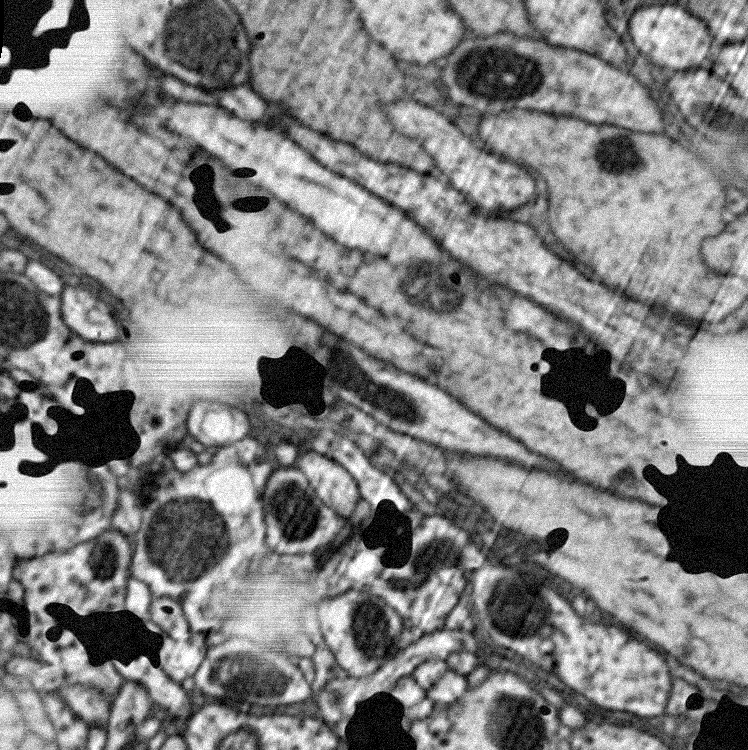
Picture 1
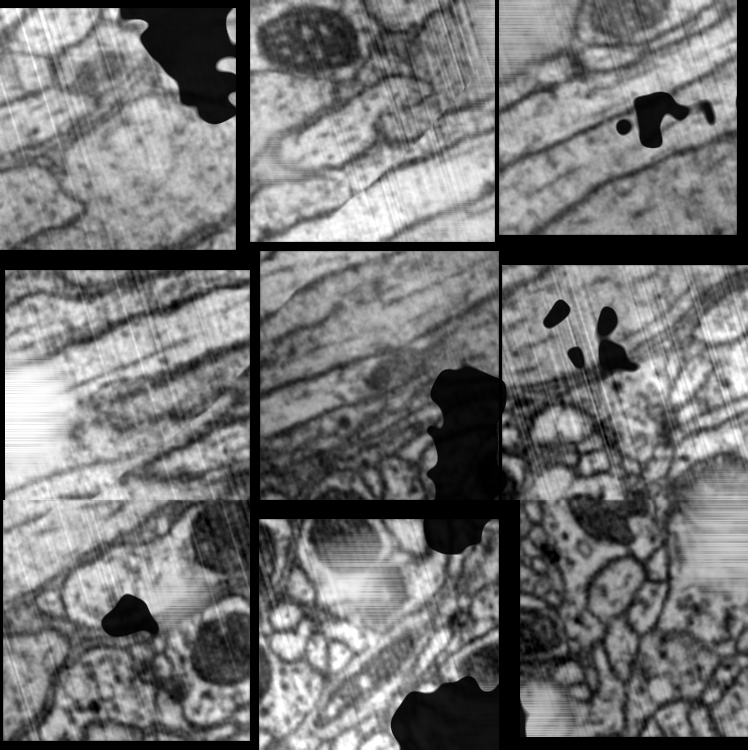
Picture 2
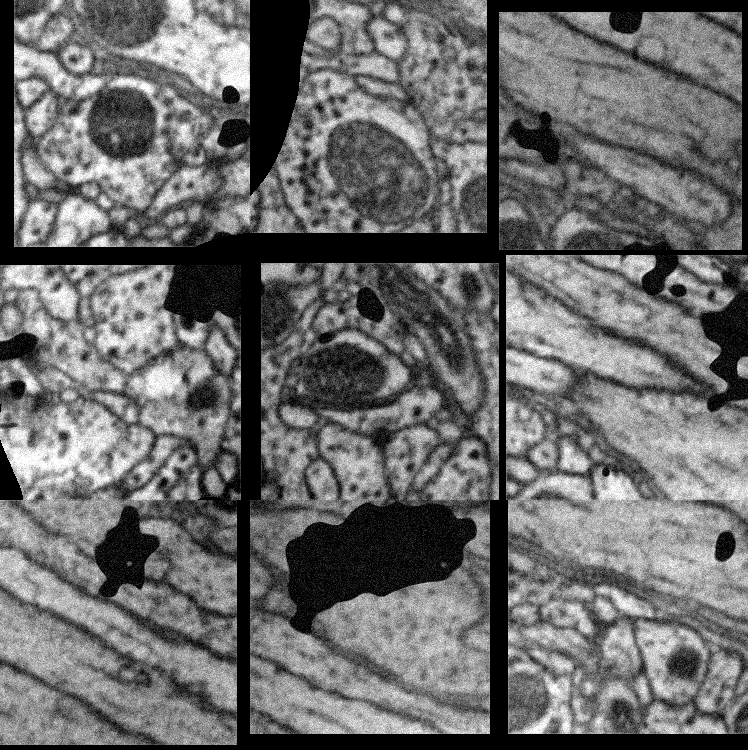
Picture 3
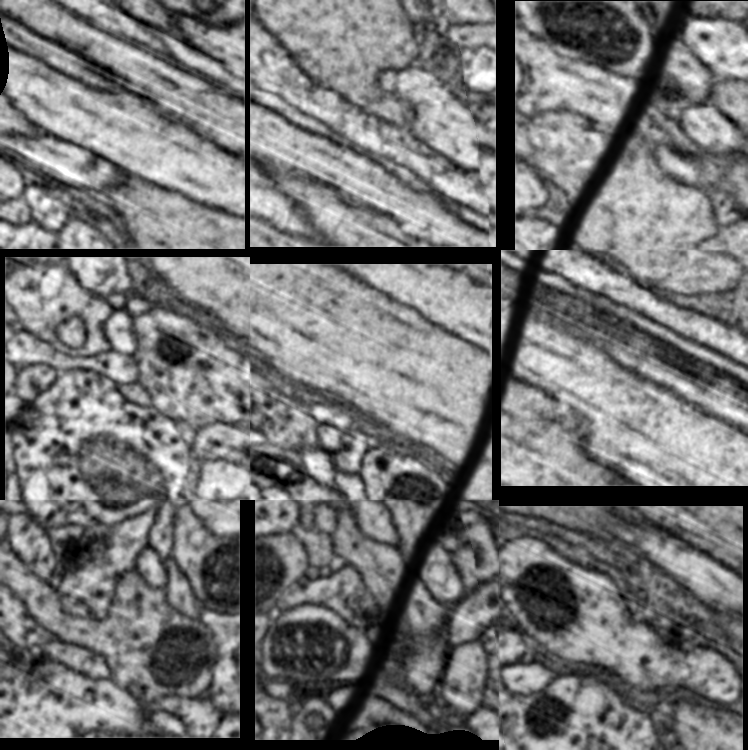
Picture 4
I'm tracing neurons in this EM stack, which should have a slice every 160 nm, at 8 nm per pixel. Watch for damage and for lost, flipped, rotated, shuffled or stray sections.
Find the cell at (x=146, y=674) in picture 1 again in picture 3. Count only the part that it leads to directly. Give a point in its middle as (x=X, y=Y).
(x=193, y=326)

